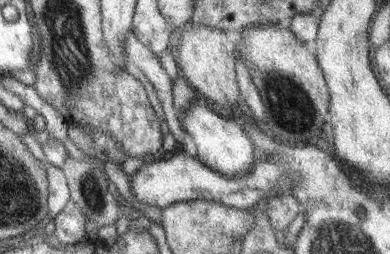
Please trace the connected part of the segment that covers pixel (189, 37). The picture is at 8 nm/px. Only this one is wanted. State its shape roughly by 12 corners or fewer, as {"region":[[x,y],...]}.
{"region":[[192,24],[178,40],[181,77],[215,108],[234,108],[237,43]]}

